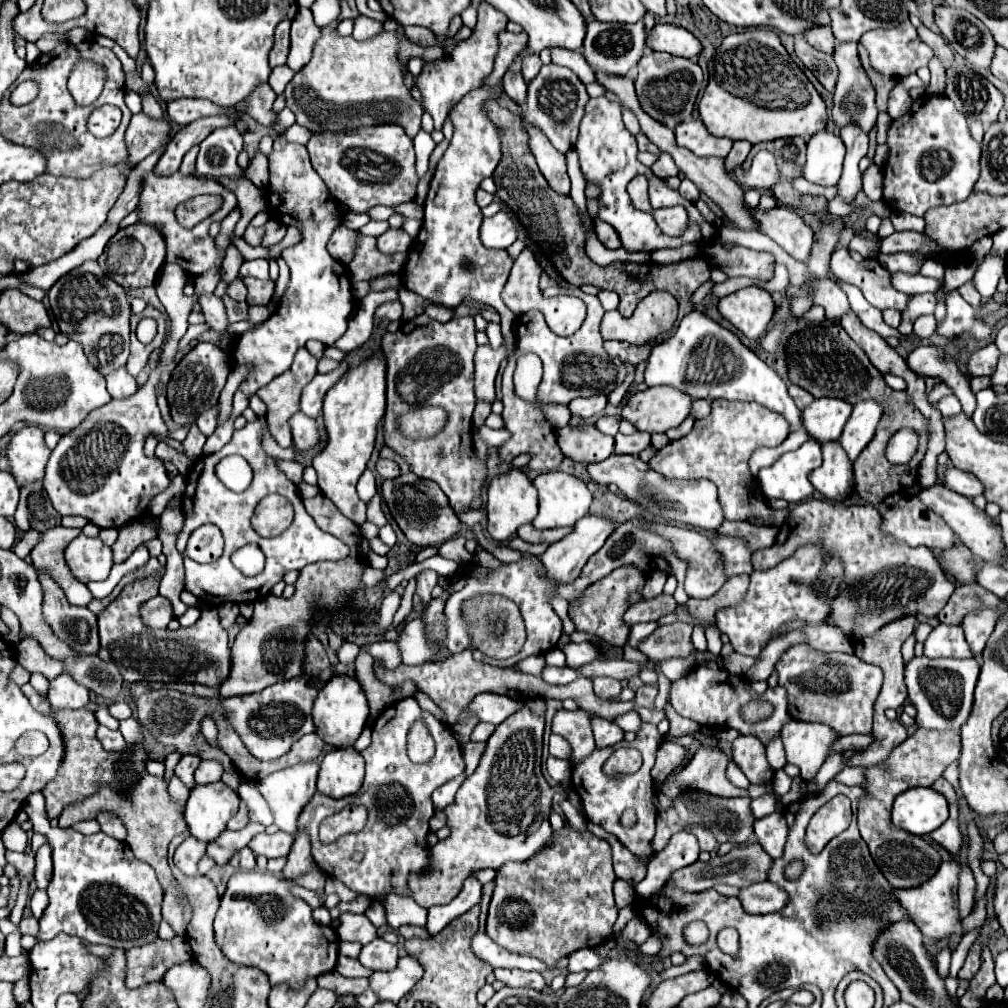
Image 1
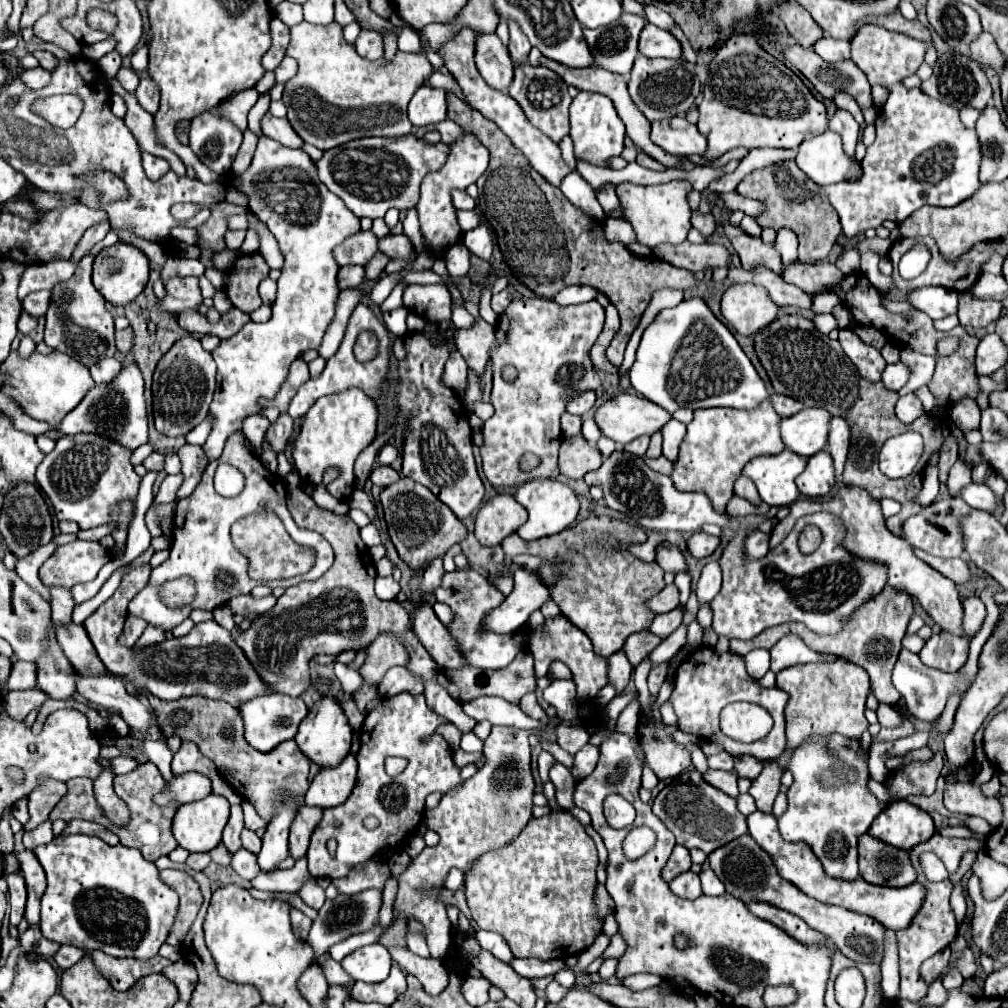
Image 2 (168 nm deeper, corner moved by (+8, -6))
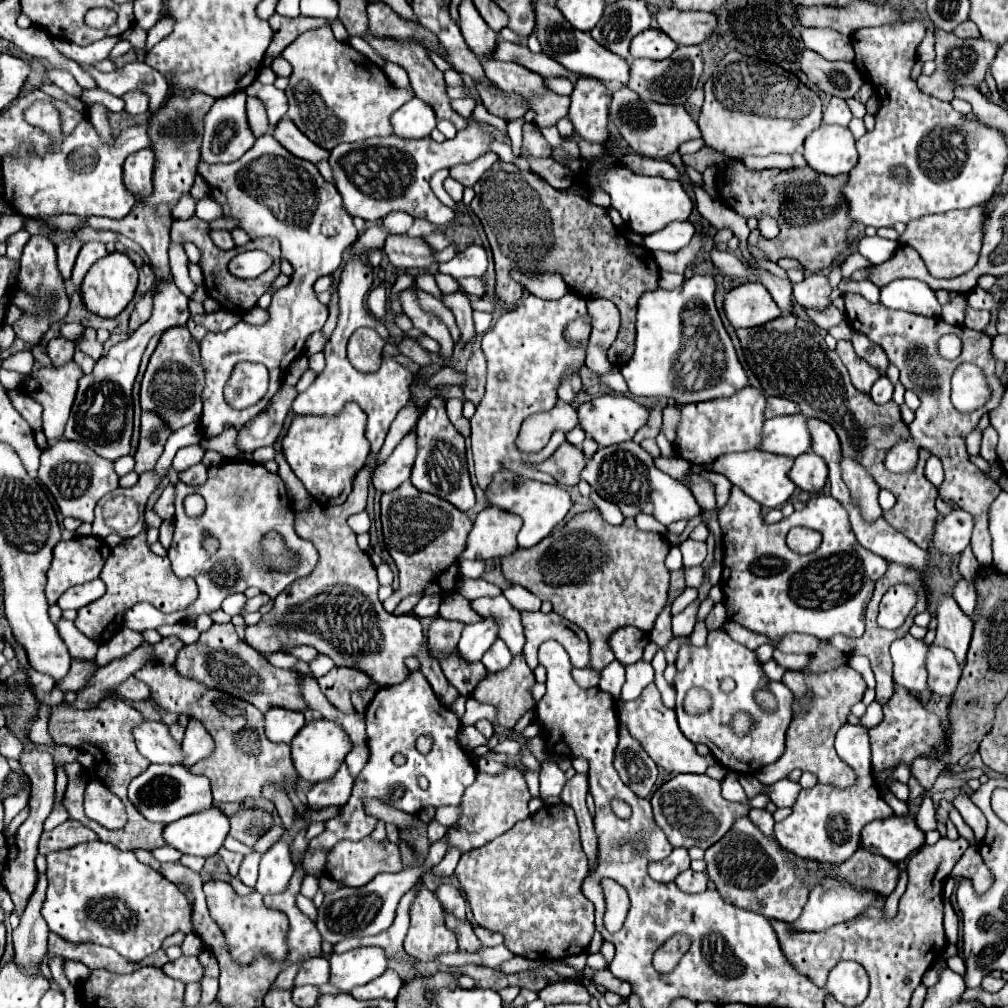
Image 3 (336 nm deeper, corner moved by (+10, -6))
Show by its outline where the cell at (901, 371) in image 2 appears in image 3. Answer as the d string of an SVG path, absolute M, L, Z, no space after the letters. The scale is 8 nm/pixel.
M882 376L882 378L878 378L878 380L874 382L874 386L872 386L872 390L870 390L870 398L872 398L876 404L886 404L886 402L890 402L892 392L894 392L892 382L890 382L886 376Z

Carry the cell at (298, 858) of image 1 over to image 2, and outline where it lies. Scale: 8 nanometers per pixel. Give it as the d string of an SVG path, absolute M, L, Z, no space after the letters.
M302 806L298 810L298 816L296 816L294 824L290 826L290 856L294 860L304 858L304 854L308 850L310 834L316 828L316 824L318 824L320 818L322 818L322 808Z

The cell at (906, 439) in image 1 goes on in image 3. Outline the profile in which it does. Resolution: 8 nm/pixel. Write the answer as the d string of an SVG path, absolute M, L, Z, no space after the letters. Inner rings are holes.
M844 294L844 300L846 300L848 324L856 332L866 334L874 344L878 344L886 352L888 360L900 370L902 386L906 390L914 390L922 402L918 406L918 410L914 412L916 414L914 422L908 424L914 444L896 444L890 450L890 456L888 456L890 462L886 462L886 466L890 468L890 472L912 470L918 460L918 448L926 448L930 454L938 456L944 466L944 482L938 486L938 496L942 500L952 500L958 508L970 512L974 516L976 524L974 524L972 550L976 554L976 560L982 566L990 566L992 564L992 540L990 540L990 532L988 532L988 508L990 508L992 500L1000 494L1000 486L992 486L992 478L988 478L982 470L978 470L978 466L974 466L970 462L964 440L976 428L982 414L992 412L992 408L996 408L1000 404L1002 394L1004 394L1004 386L1000 384L1000 380L994 374L994 360L990 354L992 340L984 332L970 330L966 326L952 326L952 324L944 322L940 316L928 318L928 316L918 316L918 314L902 312L902 310L890 310L890 308L882 306L880 302L872 304L858 294ZM944 334L956 334L962 340L962 354L956 360L944 360L938 354L938 340ZM962 362L972 362L972 364L980 366L994 392L992 400L984 408L970 412L970 414L958 412L950 402L950 378L952 378L952 372L956 370L956 366Z

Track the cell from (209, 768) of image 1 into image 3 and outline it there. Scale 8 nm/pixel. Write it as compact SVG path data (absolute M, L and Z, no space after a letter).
M150 764L146 772L142 772L130 782L128 798L146 820L160 824L170 824L184 816L204 812L208 806L212 806L210 782L204 776L196 776L184 766L168 766L168 764Z

